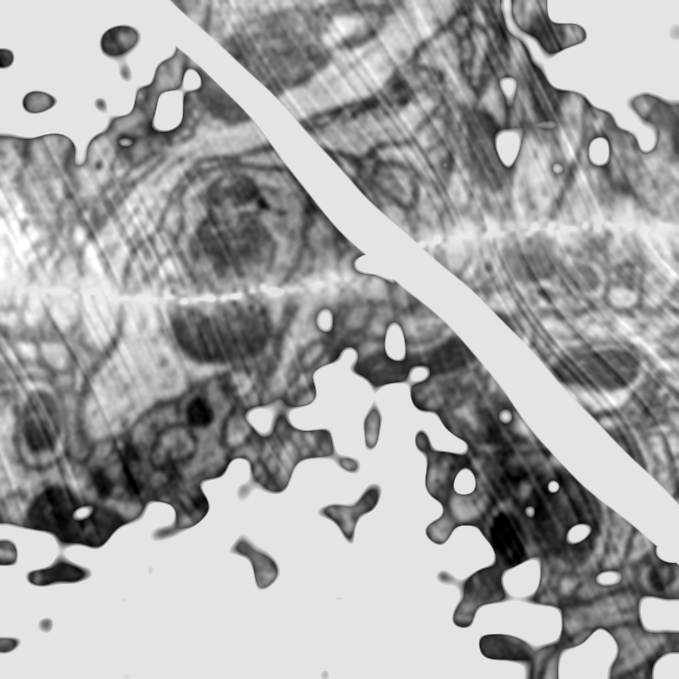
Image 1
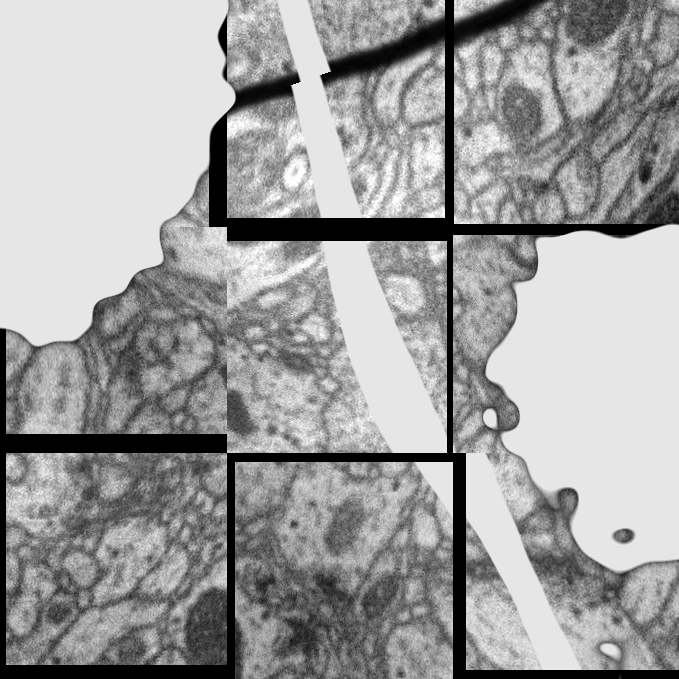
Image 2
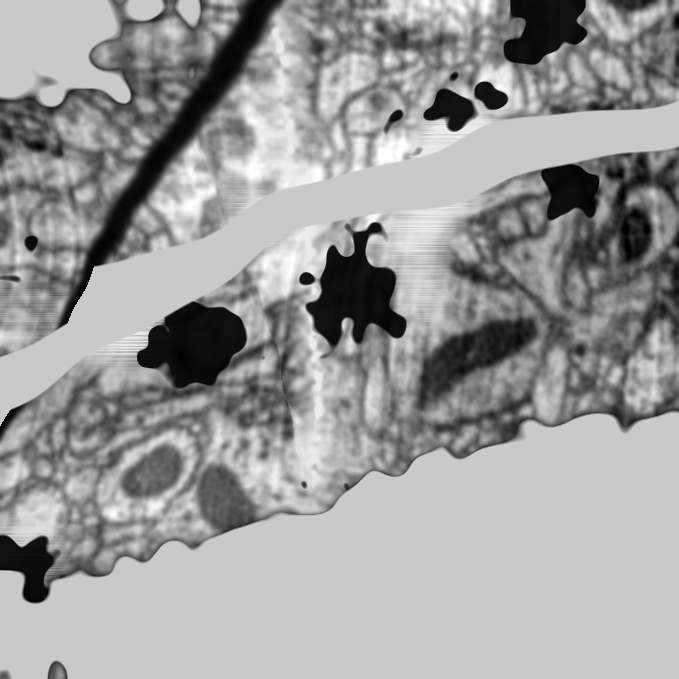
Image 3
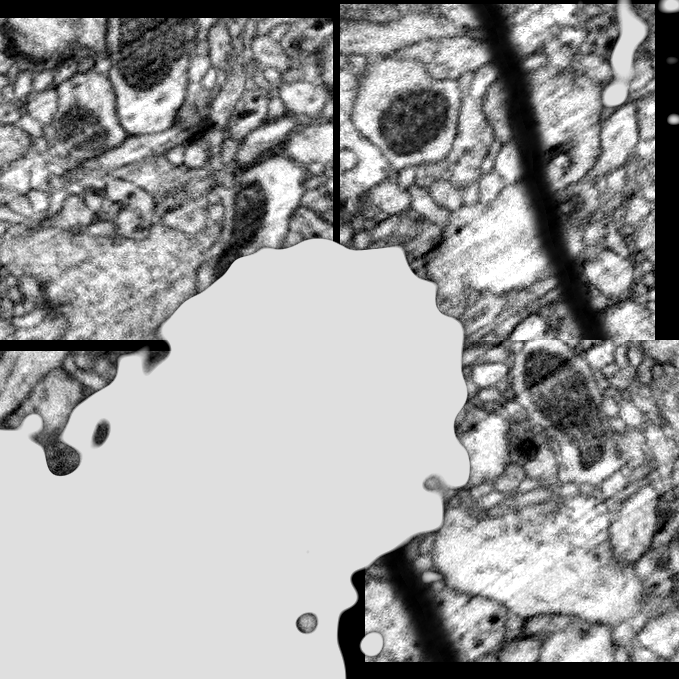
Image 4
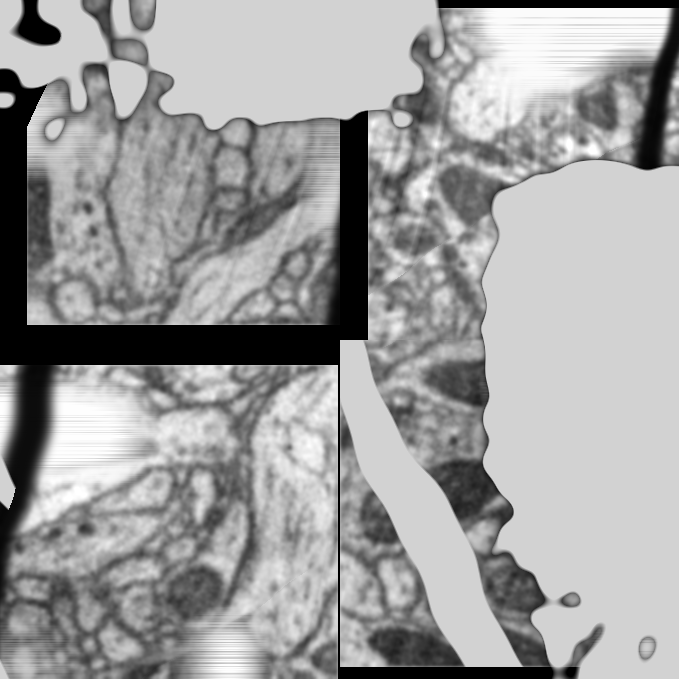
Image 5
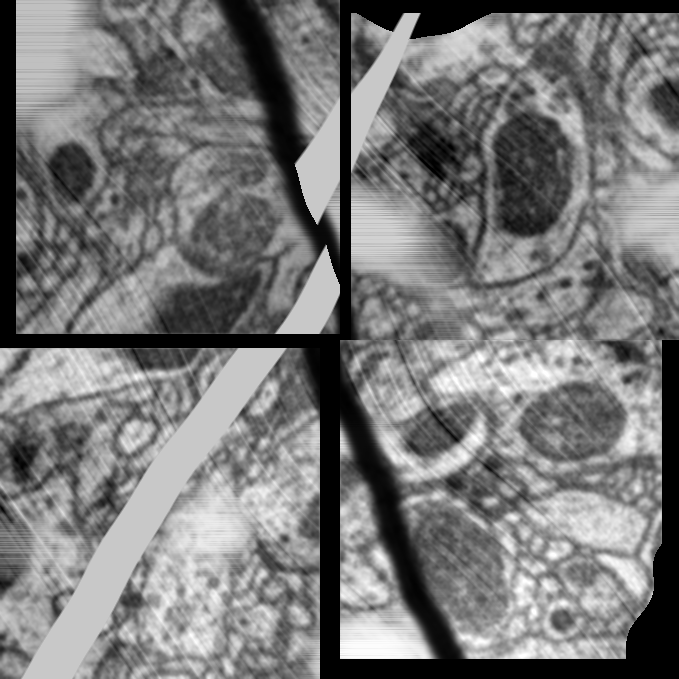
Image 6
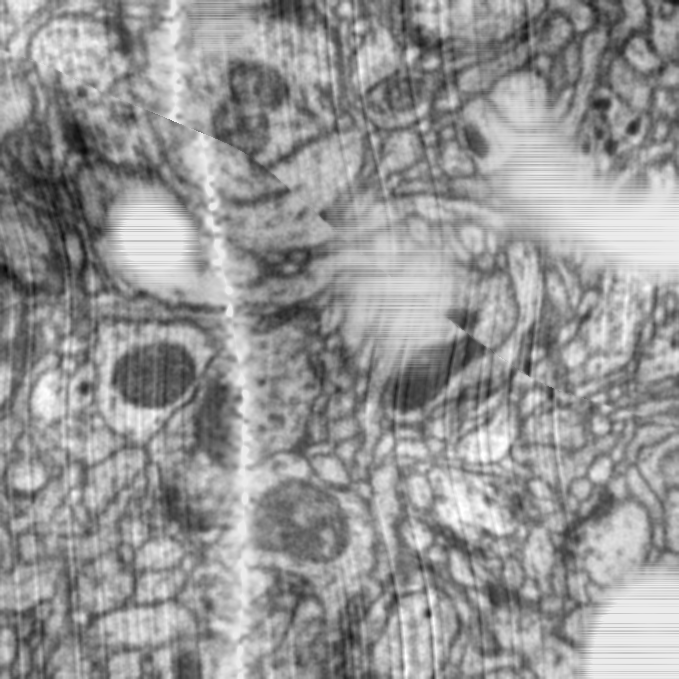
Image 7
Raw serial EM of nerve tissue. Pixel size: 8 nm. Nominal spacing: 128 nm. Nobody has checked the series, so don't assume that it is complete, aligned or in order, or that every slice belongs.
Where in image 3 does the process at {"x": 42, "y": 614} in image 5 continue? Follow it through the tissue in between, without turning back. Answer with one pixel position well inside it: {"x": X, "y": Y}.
{"x": 383, "y": 108}

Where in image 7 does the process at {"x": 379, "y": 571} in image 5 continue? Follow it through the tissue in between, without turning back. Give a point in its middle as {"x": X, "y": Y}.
{"x": 475, "y": 507}

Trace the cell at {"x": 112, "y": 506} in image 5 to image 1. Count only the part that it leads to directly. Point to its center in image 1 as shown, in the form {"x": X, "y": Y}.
{"x": 445, "y": 54}

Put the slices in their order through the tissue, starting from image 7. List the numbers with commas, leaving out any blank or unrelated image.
7, 3, 2, 4, 6, 1, 5

